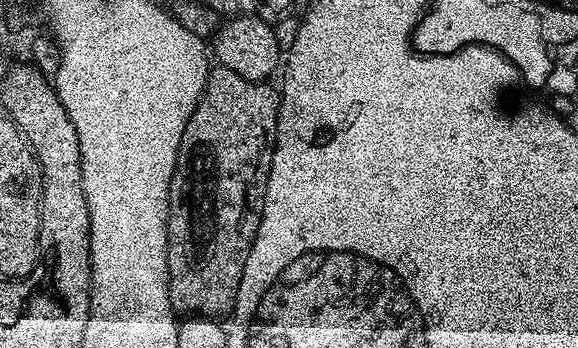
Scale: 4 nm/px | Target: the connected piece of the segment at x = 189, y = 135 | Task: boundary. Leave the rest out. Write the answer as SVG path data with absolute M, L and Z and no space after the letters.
M213 67L209 70L209 78L205 84L205 91L197 102L191 119L187 119L183 139L177 148L177 170L173 173L171 187L169 188L169 222L167 223L167 267L169 268L169 298L174 310L181 315L196 315L210 319L220 318L220 313L228 314L233 304L237 301L239 283L243 279L243 267L247 263L247 255L253 246L255 235L259 231L261 212L265 202L267 191L267 179L271 171L271 159L273 158L273 144L277 134L277 107L279 104L279 93L269 83L249 81L243 75L222 67Z

